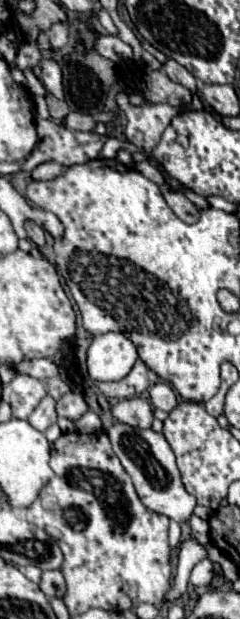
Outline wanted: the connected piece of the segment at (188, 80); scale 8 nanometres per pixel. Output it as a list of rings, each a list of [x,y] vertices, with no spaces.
[[[168,59],[166,63],[162,63],[162,71],[164,71],[172,81],[176,81],[176,83],[188,87],[188,89],[194,93],[192,109],[200,109],[200,107],[202,107],[202,101],[200,101],[196,87],[196,79],[194,79],[194,75],[192,75],[188,69],[184,69],[184,67],[182,67],[180,63],[176,63],[174,59]]]

